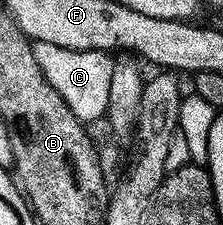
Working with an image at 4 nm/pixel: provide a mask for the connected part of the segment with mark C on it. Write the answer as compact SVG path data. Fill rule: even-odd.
M36 41L33 44L35 59L42 73L66 101L72 113L79 121L90 121L105 116L108 101L108 91L111 88L113 56L107 51L98 50L68 50L51 42Z

